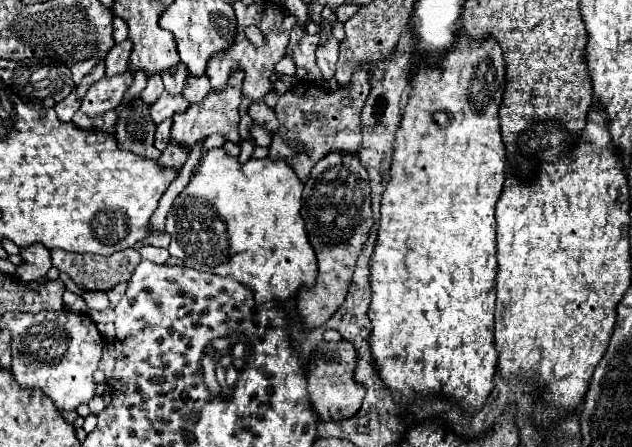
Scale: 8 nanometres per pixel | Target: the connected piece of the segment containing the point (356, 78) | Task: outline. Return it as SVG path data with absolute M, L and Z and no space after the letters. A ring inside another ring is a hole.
M364 67L356 69L350 81L350 87L338 89L338 91L322 91L314 83L296 83L290 91L286 91L278 105L274 107L276 117L280 121L280 129L274 133L274 141L268 151L268 159L272 161L284 161L288 163L298 179L306 183L310 169L328 153L348 153L356 155L358 147L362 143L362 129L360 129L360 113L366 103L370 85L368 85L368 71ZM288 139L296 139L308 147L306 153L294 151L286 145Z

